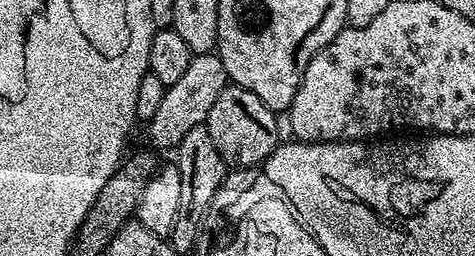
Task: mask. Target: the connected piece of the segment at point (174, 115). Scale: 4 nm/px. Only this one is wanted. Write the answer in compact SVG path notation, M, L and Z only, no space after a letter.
M218 54L194 56L189 69L185 69L185 74L177 80L177 85L167 88L165 97L161 97L161 106L158 107L157 113L153 113L151 122L146 124L145 131L152 143L150 146L155 149L160 149L159 147L178 148L185 133L189 133L189 129L206 124L209 109L213 109L213 101L221 97L228 83L227 74Z

